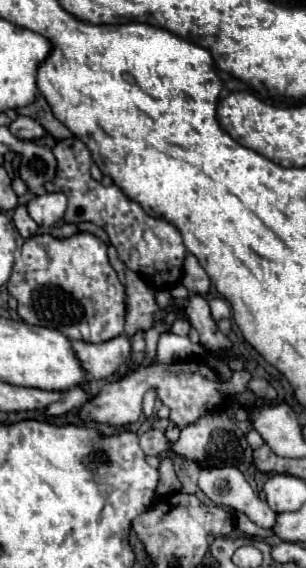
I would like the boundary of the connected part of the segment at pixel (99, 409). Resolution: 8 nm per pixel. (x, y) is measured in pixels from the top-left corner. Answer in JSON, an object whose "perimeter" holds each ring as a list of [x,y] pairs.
{"perimeter":[[[190,357],[182,363],[174,365],[146,365],[132,371],[128,377],[104,385],[104,389],[98,393],[96,399],[84,403],[78,411],[82,421],[96,421],[106,425],[128,425],[140,419],[142,415],[142,395],[146,389],[156,387],[158,397],[164,405],[170,407],[170,421],[174,421],[180,429],[188,423],[194,423],[200,415],[206,411],[212,411],[214,407],[222,407],[222,401],[228,401],[232,393],[240,393],[246,389],[246,383],[250,381],[250,373],[240,371],[232,373],[232,379],[222,381],[208,365],[202,363],[198,357]]]}

